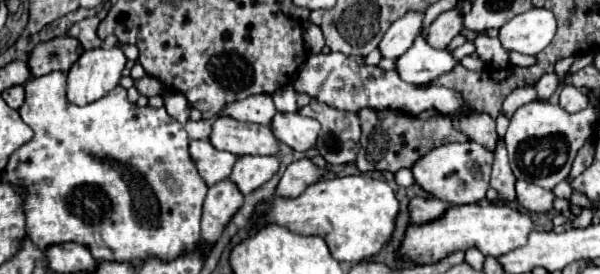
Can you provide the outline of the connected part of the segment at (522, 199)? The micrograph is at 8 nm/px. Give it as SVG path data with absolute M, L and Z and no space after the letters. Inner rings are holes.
M518 181L516 183L516 199L530 213L548 213L554 203L554 193L548 189L540 189L538 185Z

